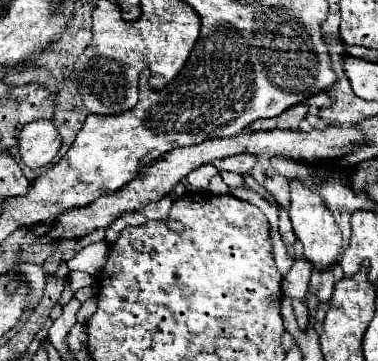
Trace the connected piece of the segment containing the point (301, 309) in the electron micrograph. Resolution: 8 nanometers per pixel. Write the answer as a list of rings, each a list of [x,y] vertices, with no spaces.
[[[293,299],[293,311],[295,311],[295,317],[297,317],[297,323],[301,329],[305,329],[307,325],[307,303],[301,301],[301,299]]]

